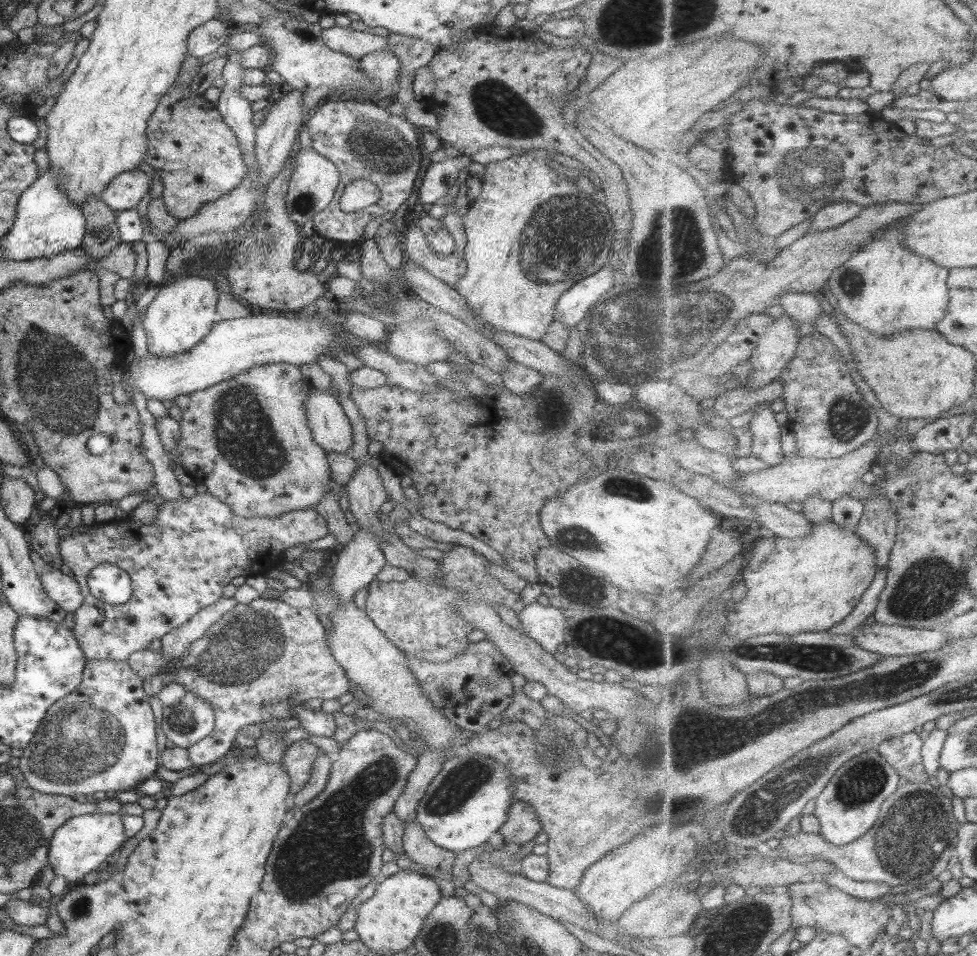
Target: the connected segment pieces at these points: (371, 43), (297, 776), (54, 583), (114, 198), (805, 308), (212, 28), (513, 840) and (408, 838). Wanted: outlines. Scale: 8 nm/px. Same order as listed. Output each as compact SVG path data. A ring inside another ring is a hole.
M333 25L327 29L321 29L320 37L327 48L357 61L369 52L393 47L390 39L386 37L374 35L368 30L355 31L349 26Z
M305 740L292 742L285 749L279 763L284 766L289 775L291 794L295 795L307 784L310 766L314 764L319 755L320 750Z
M43 570L38 572L39 584L47 598L51 598L65 613L73 613L83 603L77 582L72 576L65 576L58 570Z
M139 168L122 172L107 182L99 201L113 212L134 209L149 190L148 182L150 174Z
M792 292L780 296L780 306L785 314L792 316L799 323L816 323L823 312L819 295L814 293Z
M214 18L194 28L186 40L188 55L195 59L202 59L204 56L213 54L219 46L226 42L227 30L226 25Z
M512 800L506 810L505 820L498 828L496 838L515 846L531 841L542 830L535 811L522 800Z
M408 822L403 829L402 849L411 863L415 862L417 867L429 866L439 872L451 871L456 854L450 854L447 850L433 845L416 822Z

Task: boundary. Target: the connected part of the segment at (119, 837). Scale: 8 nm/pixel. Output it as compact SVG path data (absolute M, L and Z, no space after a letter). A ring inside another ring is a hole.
M121 812L115 814L83 814L69 818L62 826L54 830L47 849L47 864L57 876L63 876L65 882L88 881L99 868L99 864L109 854L116 854L126 839L123 835Z

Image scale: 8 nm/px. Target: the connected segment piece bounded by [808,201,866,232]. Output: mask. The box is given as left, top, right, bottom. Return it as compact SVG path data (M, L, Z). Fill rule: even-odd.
M841 201L828 205L812 218L808 232L835 228L861 216L861 212L866 212L866 207L857 205L853 201Z

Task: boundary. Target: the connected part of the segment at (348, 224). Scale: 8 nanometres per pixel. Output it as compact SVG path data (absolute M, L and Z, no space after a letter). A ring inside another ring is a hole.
M353 101L326 102L302 126L311 138L311 149L329 159L339 173L339 182L333 201L317 215L314 215L315 234L337 243L347 243L347 248L361 236L365 225L375 217L388 217L409 198L417 171L421 168L421 159L417 145L417 128L405 121L401 115L391 115L373 104L359 104ZM365 179L379 190L380 198L353 213L341 213L337 202L343 194L343 188L352 180Z

